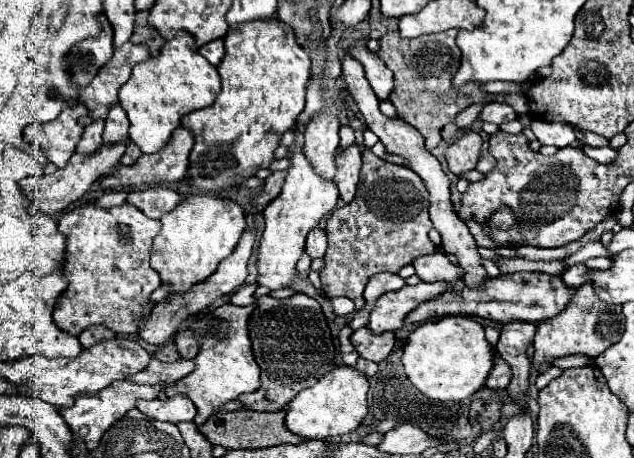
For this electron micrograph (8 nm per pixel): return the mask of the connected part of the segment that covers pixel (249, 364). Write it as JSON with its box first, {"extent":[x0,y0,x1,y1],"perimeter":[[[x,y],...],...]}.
{"extent":[165,303,261,425],"perimeter":[[[223,303],[215,309],[205,309],[199,315],[185,321],[185,327],[189,327],[201,343],[199,353],[195,357],[195,369],[187,377],[171,385],[165,385],[165,393],[187,395],[197,407],[197,417],[195,417],[197,425],[203,425],[215,407],[235,399],[241,393],[251,393],[261,385],[259,365],[253,357],[249,331],[247,331],[247,319],[253,309],[255,305],[237,307],[233,303]]]}

